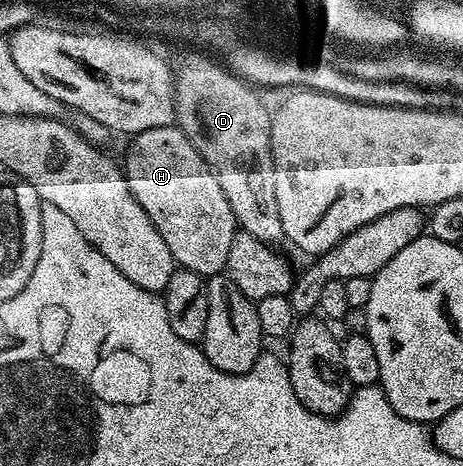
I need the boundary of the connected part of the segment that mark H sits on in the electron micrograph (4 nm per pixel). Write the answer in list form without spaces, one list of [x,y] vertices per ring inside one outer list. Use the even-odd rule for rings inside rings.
[[[176,126],[139,132],[132,140],[133,145],[125,156],[125,162],[123,161],[127,186],[131,186],[131,194],[135,194],[139,206],[147,210],[147,218],[151,218],[155,230],[163,234],[163,242],[167,242],[167,250],[171,250],[174,261],[180,267],[190,268],[206,278],[224,273],[227,254],[231,254],[233,235],[239,229],[237,219],[231,214],[227,194],[223,194],[223,186],[219,186],[207,162],[198,154],[189,137]]]

